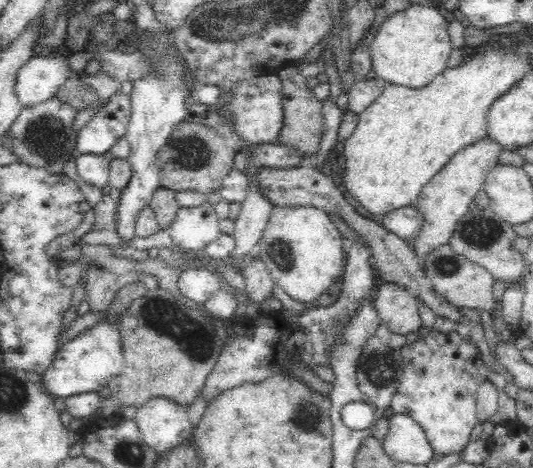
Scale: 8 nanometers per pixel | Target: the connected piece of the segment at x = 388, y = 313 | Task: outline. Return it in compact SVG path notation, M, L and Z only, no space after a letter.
M378 282L374 308L381 323L397 334L417 333L422 326L416 298L394 283Z

